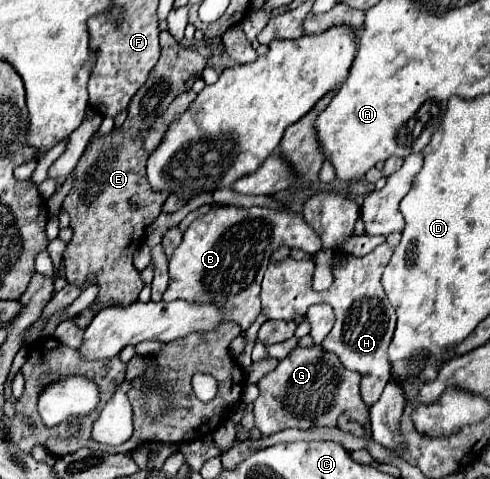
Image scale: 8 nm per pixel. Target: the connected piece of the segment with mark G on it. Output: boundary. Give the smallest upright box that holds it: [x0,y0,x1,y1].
[255,346,369,436]

